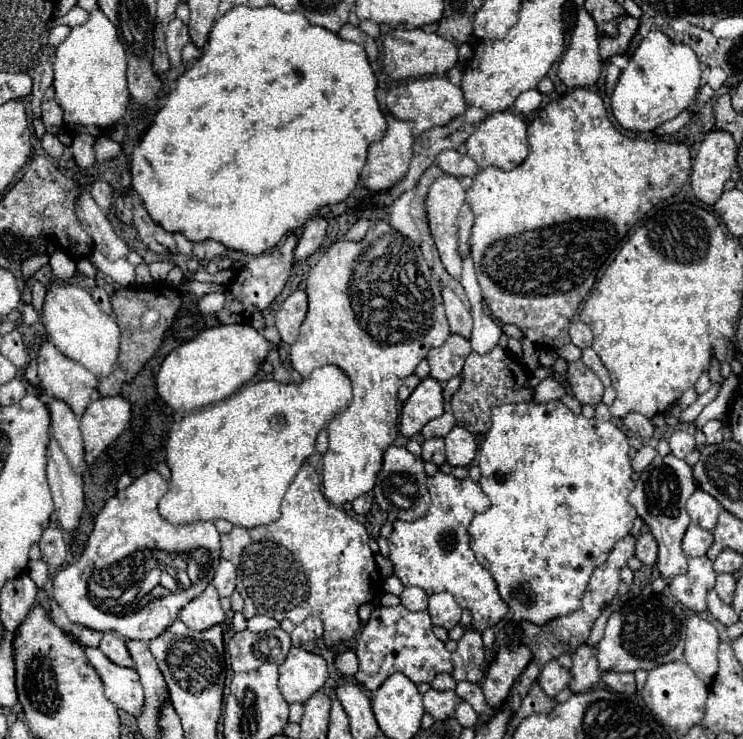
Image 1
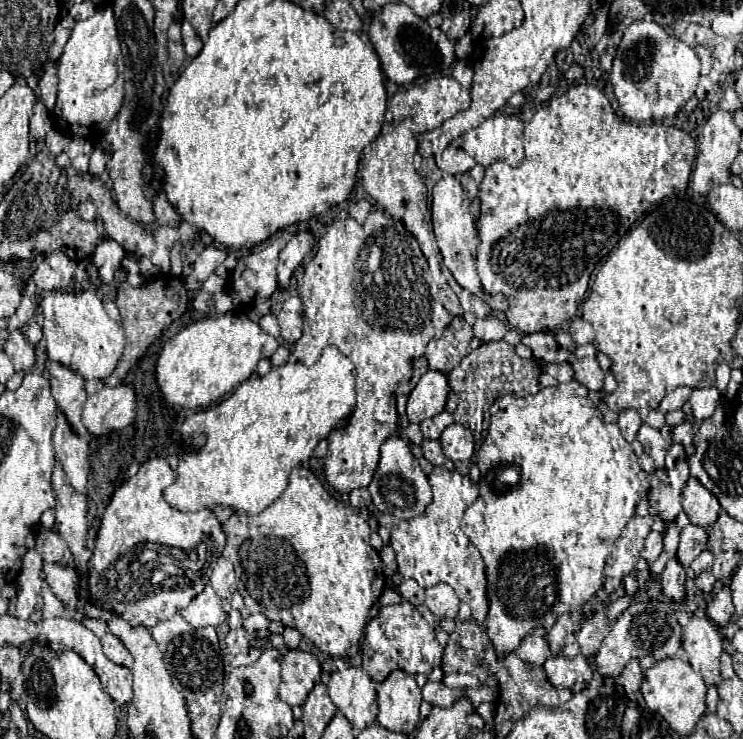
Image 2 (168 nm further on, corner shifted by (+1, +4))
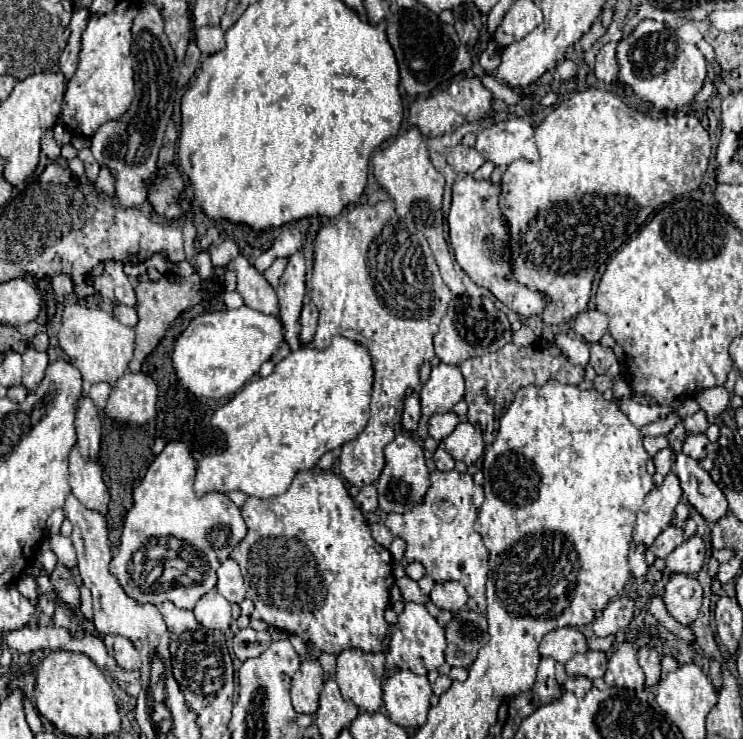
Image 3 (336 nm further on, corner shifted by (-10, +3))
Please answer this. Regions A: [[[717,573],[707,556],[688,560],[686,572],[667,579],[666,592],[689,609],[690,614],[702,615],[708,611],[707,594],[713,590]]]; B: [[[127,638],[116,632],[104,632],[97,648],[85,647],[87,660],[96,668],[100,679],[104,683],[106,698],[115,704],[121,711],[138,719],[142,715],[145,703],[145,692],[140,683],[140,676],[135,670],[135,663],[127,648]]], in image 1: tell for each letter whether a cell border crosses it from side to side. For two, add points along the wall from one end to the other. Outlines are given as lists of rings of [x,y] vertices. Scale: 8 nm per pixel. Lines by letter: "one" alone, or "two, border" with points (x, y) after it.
A: one
B: two, border (97, 648), (118, 665), (134, 667)

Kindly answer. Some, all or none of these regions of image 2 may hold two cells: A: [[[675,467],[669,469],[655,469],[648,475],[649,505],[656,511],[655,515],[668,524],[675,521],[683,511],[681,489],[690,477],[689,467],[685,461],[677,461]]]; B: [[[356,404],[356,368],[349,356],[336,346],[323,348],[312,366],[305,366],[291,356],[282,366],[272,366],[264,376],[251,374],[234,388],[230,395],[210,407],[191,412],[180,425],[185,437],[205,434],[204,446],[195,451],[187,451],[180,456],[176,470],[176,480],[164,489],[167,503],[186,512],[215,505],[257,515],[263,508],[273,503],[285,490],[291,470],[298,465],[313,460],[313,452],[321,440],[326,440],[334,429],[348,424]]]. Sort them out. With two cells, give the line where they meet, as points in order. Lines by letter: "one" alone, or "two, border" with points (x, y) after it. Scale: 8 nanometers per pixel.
A: one
B: one

